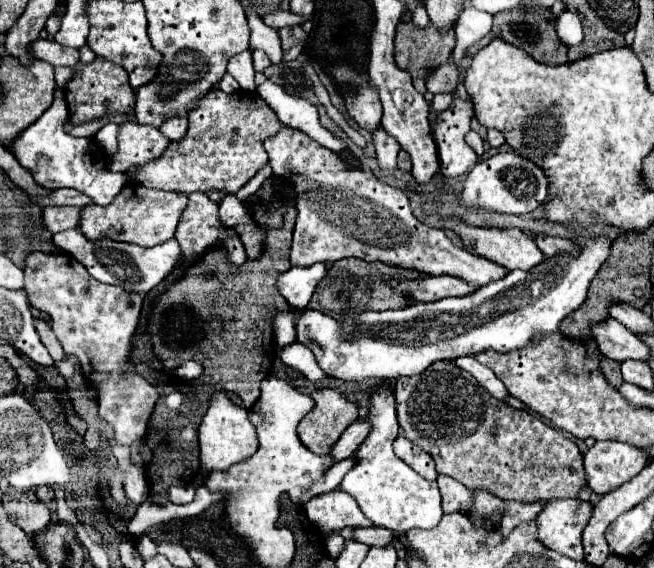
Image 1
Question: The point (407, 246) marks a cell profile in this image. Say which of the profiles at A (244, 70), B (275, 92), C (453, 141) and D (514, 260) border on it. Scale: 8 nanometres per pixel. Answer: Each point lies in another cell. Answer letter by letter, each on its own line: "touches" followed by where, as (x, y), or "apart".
A: apart
B: touches (310, 136)
C: apart
D: touches (487, 258)

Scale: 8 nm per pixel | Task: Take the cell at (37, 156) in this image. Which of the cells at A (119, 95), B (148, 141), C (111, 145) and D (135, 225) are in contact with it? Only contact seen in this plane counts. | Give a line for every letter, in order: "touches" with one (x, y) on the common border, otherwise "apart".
A: touches (66, 102)
B: touches (111, 170)
C: touches (100, 147)
D: touches (112, 199)

